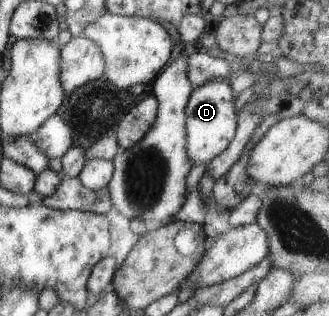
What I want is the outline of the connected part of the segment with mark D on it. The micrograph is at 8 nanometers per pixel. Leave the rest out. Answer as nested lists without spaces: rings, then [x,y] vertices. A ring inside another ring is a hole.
[[[212,78],[192,88],[184,112],[186,121],[185,152],[191,164],[208,163],[229,144],[236,129],[235,106],[230,82],[226,78]]]

